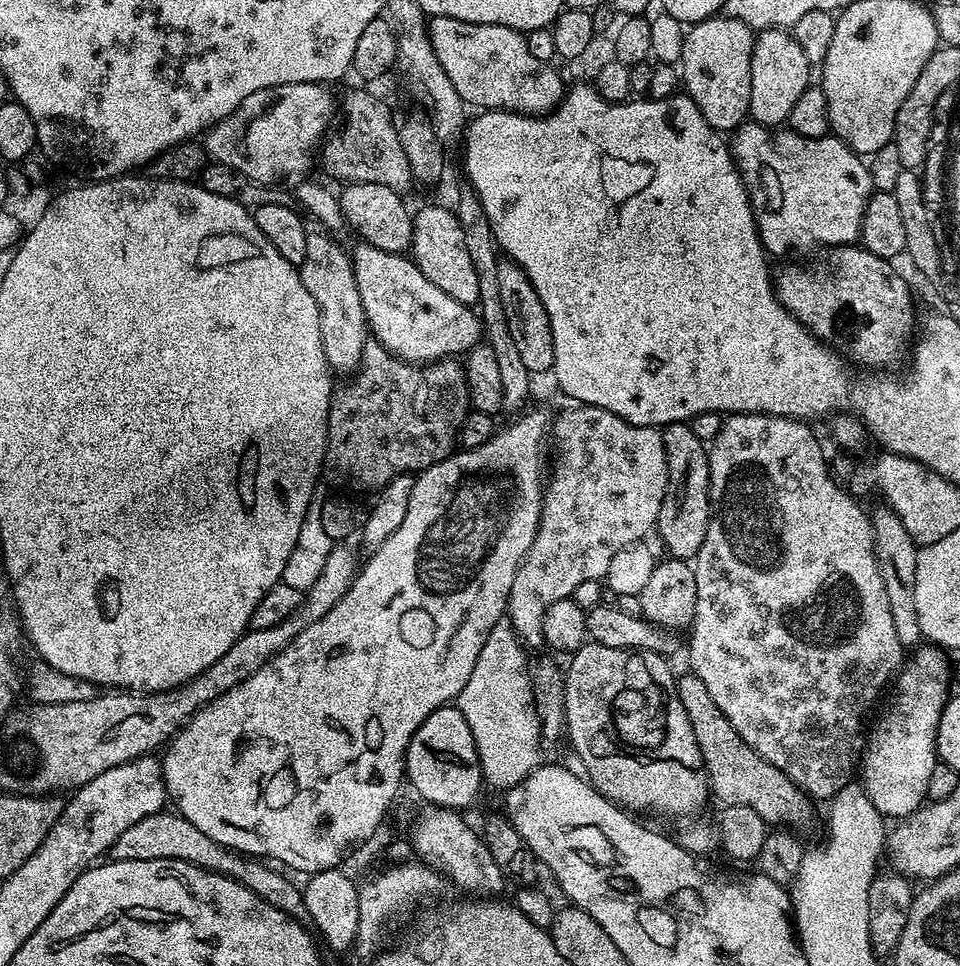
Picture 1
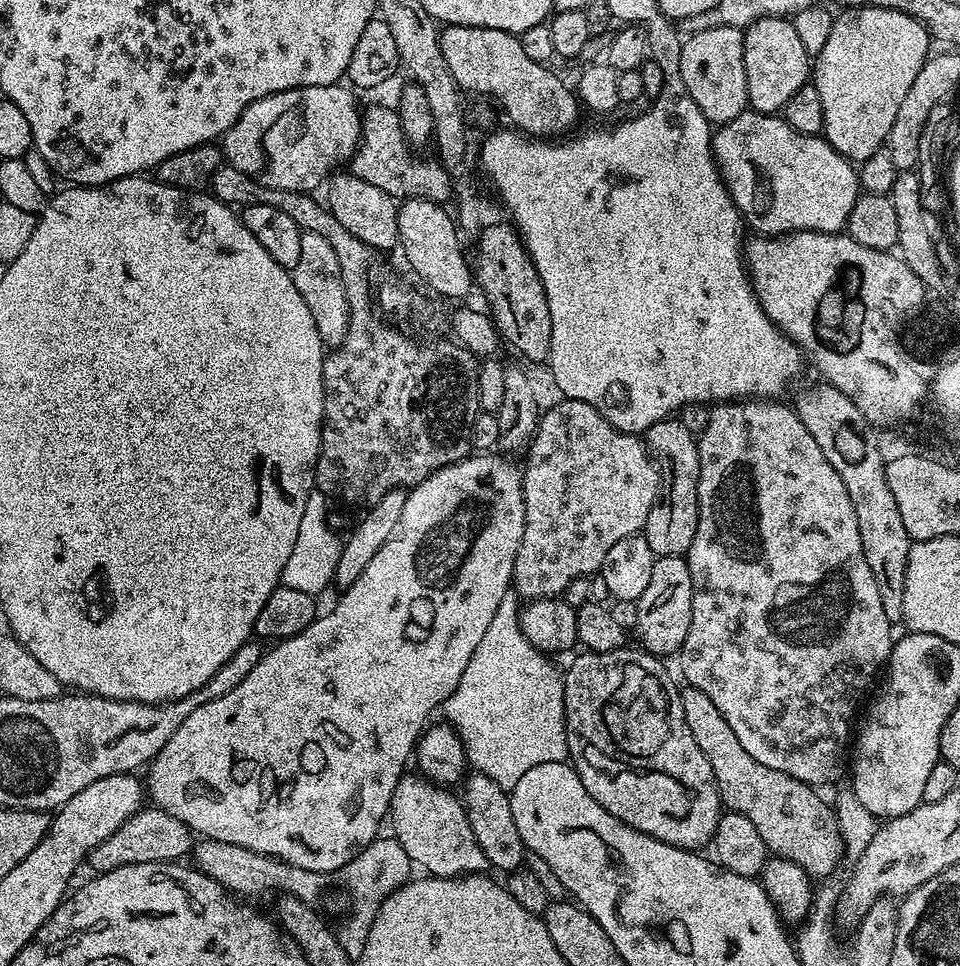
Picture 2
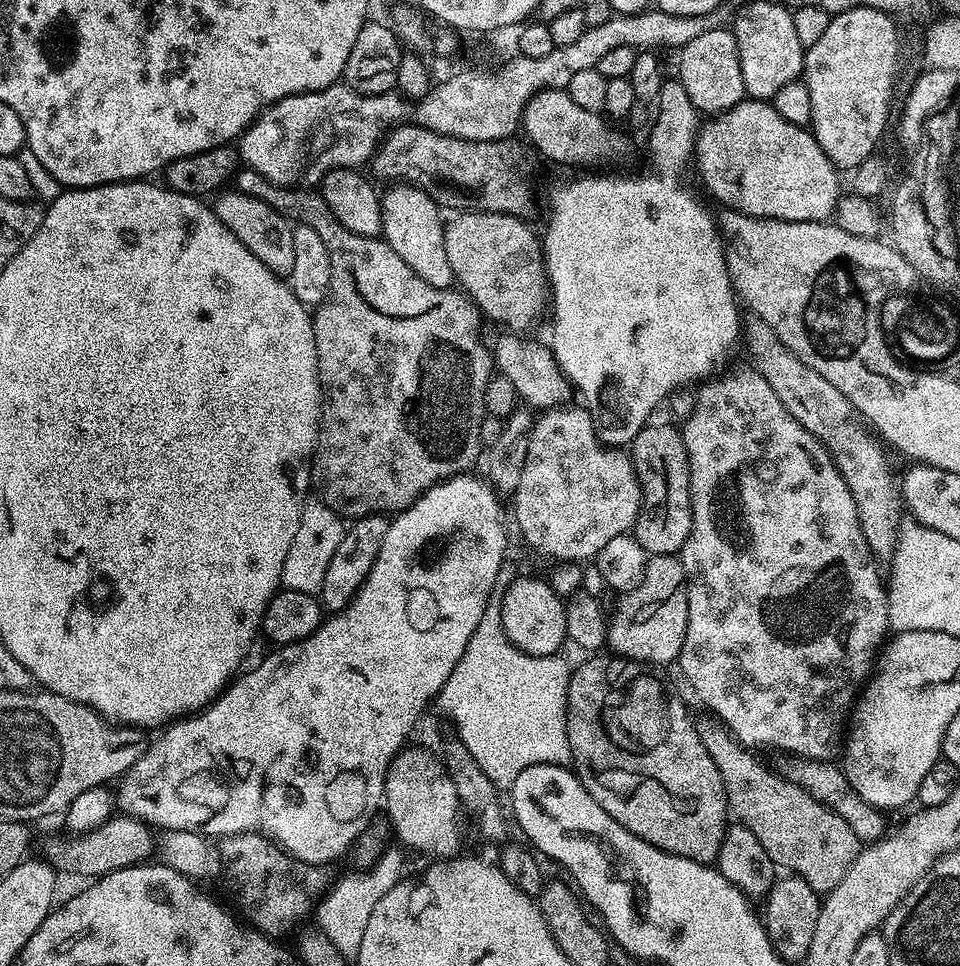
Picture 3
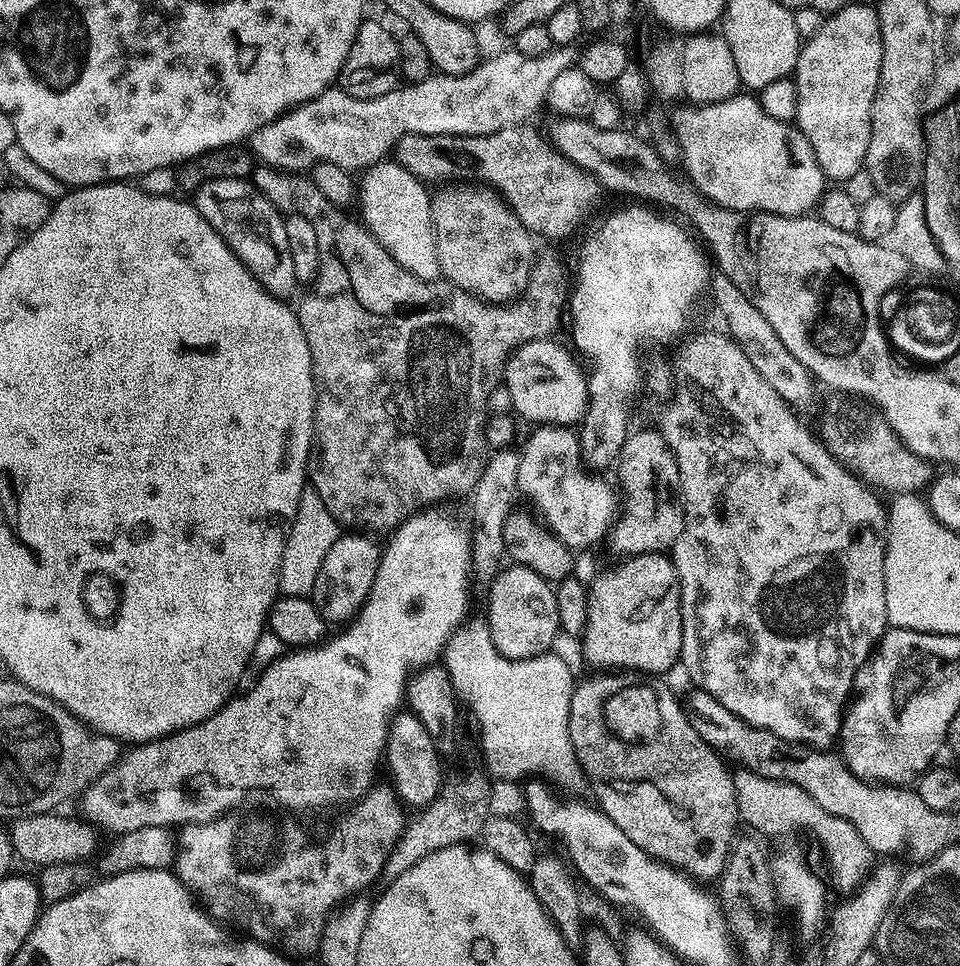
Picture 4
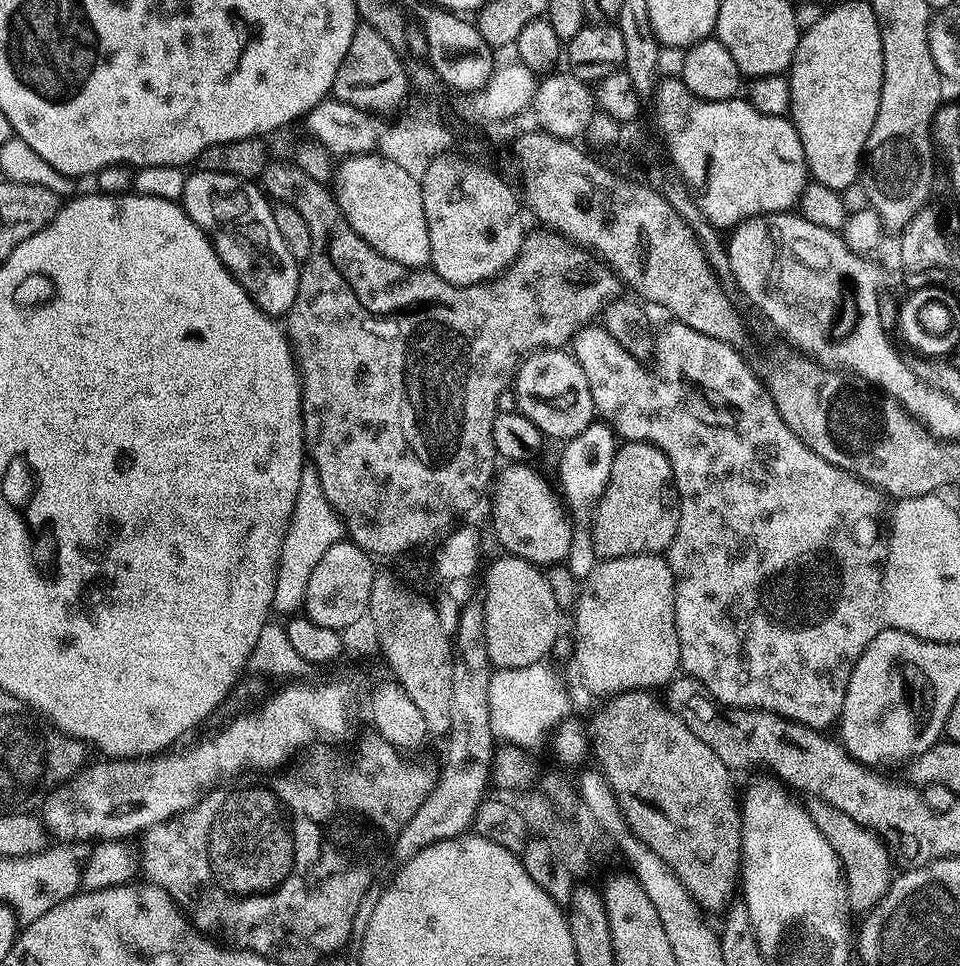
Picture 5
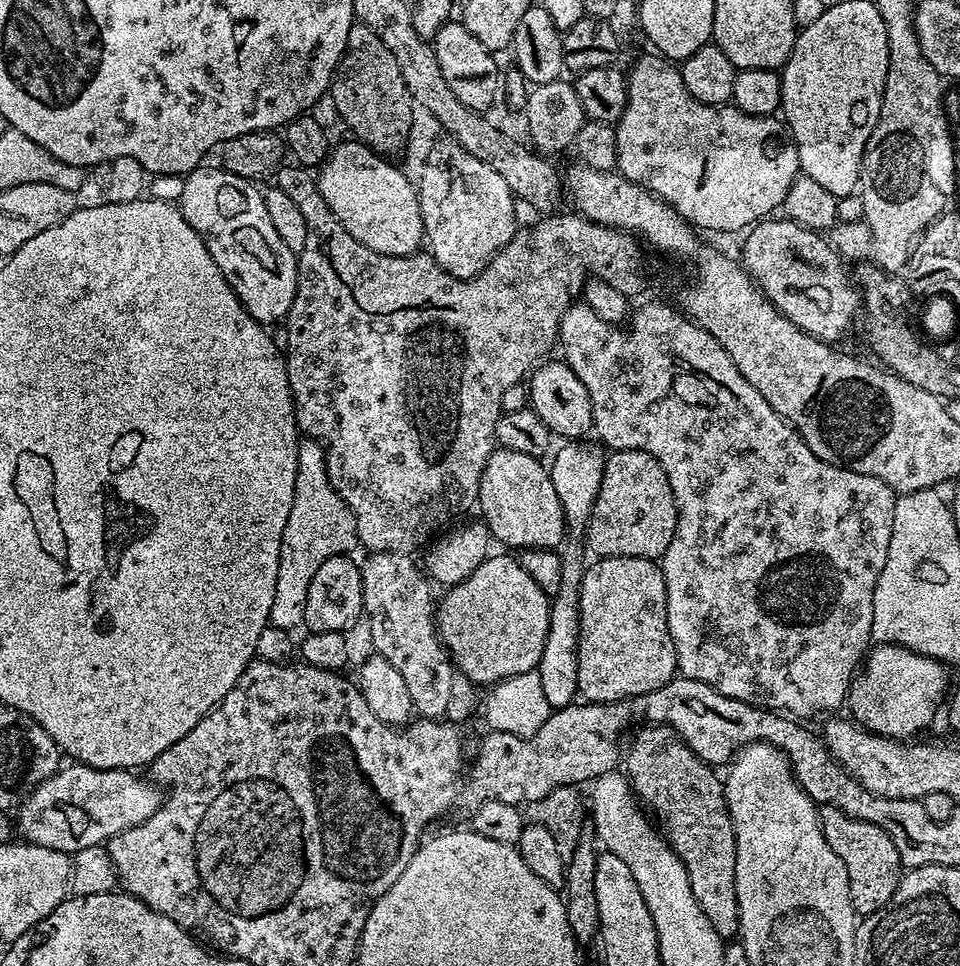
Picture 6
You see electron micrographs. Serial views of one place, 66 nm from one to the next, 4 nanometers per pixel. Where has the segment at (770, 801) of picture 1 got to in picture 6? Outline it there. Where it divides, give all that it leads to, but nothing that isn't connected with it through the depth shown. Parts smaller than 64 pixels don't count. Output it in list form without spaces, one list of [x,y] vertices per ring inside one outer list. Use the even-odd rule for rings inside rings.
[[[832,805],[821,807],[819,813],[820,825],[824,828],[826,842],[830,842],[830,850],[834,850],[834,854],[842,858],[842,866],[846,866],[846,874],[850,878],[850,898],[856,913],[866,917],[879,908],[889,907],[902,875],[898,846],[894,846],[890,833],[876,824],[846,816]]]

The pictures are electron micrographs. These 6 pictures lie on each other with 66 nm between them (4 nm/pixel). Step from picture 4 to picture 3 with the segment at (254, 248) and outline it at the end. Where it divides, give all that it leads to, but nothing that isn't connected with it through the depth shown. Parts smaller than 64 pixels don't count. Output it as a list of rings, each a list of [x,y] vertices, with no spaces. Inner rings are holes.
[[[239,190],[228,191],[221,191],[215,197],[216,217],[236,235],[238,242],[242,242],[246,250],[250,250],[250,254],[254,254],[254,258],[258,258],[258,262],[262,262],[262,266],[269,268],[274,275],[286,278],[290,270],[294,270],[293,225],[285,216],[278,214],[278,210],[256,196],[248,196]]]

